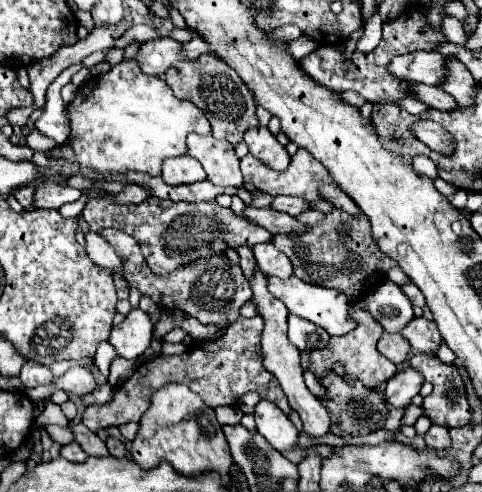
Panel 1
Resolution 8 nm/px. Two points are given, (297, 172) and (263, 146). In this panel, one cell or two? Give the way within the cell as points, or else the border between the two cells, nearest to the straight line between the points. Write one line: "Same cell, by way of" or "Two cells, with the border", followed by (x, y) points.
Two cells, with the border (249, 153), (256, 156), (256, 159), (261, 160), (262, 163), (267, 164), (270, 169), (278, 171), (285, 171), (289, 167), (290, 156)

